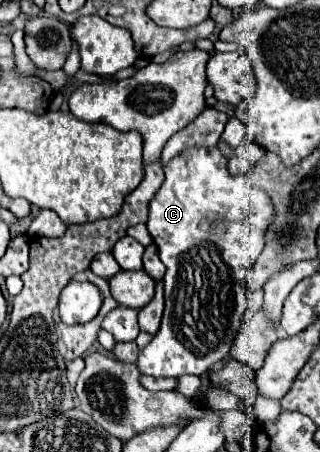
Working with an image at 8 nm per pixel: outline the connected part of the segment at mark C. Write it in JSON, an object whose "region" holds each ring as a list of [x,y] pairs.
{"region":[[[215,146],[215,148],[187,148],[183,150],[181,154],[177,154],[175,158],[171,158],[165,166],[165,182],[161,186],[161,190],[157,192],[157,196],[151,200],[149,204],[149,220],[147,220],[147,228],[149,228],[149,234],[153,236],[153,244],[157,246],[157,252],[159,252],[159,258],[161,262],[167,266],[167,272],[165,272],[165,312],[163,312],[163,322],[161,322],[161,328],[157,332],[157,336],[139,352],[137,356],[137,368],[141,374],[147,374],[147,376],[169,376],[169,378],[179,378],[183,374],[195,374],[195,376],[203,376],[209,372],[209,368],[219,362],[221,358],[225,358],[229,354],[229,348],[235,340],[235,336],[239,334],[239,328],[241,328],[241,314],[245,312],[245,282],[247,282],[247,266],[253,266],[253,262],[259,258],[263,246],[265,246],[265,234],[271,226],[271,222],[275,220],[275,206],[269,198],[269,194],[265,190],[257,190],[257,186],[251,186],[247,176],[239,174],[239,176],[231,176],[229,170],[227,170],[227,158],[221,154],[221,150]]]}

